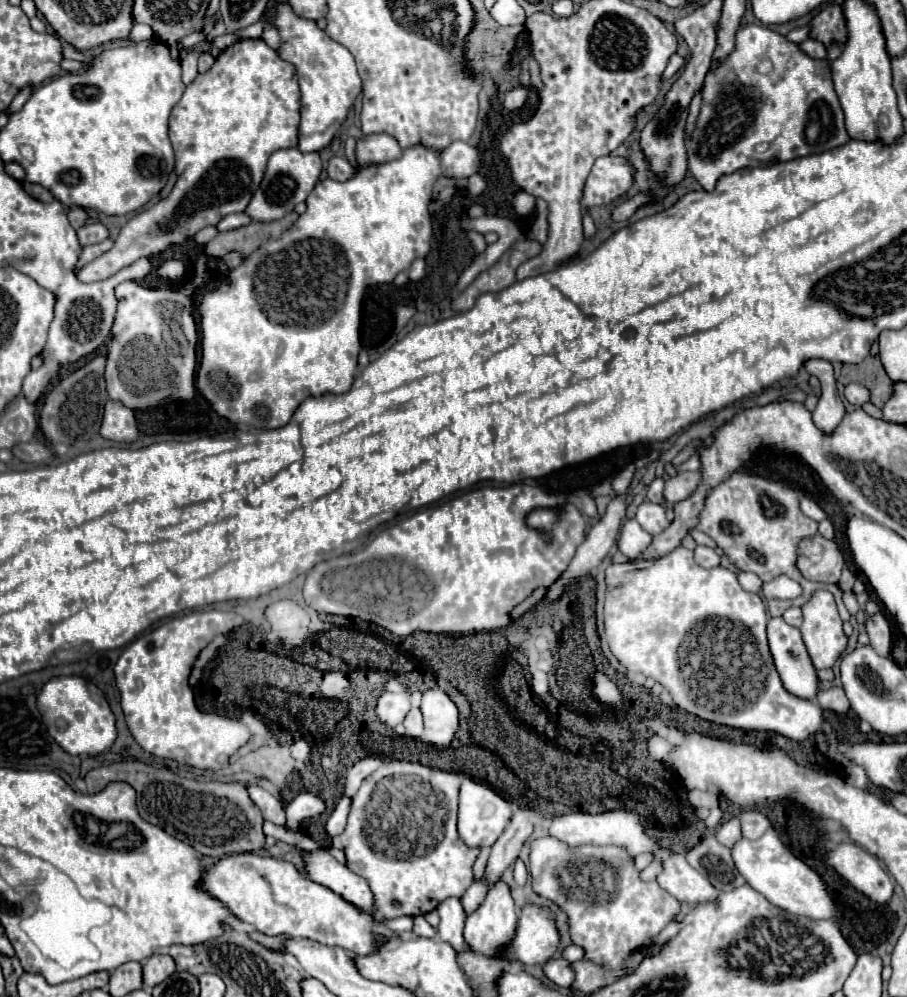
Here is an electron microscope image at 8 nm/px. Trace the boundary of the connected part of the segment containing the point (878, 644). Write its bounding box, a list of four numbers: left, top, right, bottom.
[865,612,891,656]

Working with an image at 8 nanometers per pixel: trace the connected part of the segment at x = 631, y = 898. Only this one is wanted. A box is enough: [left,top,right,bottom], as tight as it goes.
[529,836,679,968]

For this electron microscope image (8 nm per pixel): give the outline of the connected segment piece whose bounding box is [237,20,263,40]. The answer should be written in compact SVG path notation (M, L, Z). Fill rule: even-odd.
M259 20L259 22L251 24L249 28L245 28L243 32L239 32L239 34L237 34L237 40L247 40L247 38L259 38L259 36L261 36L261 32L263 32L263 20Z

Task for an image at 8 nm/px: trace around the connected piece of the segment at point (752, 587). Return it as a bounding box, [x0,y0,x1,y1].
[739,572,763,592]

